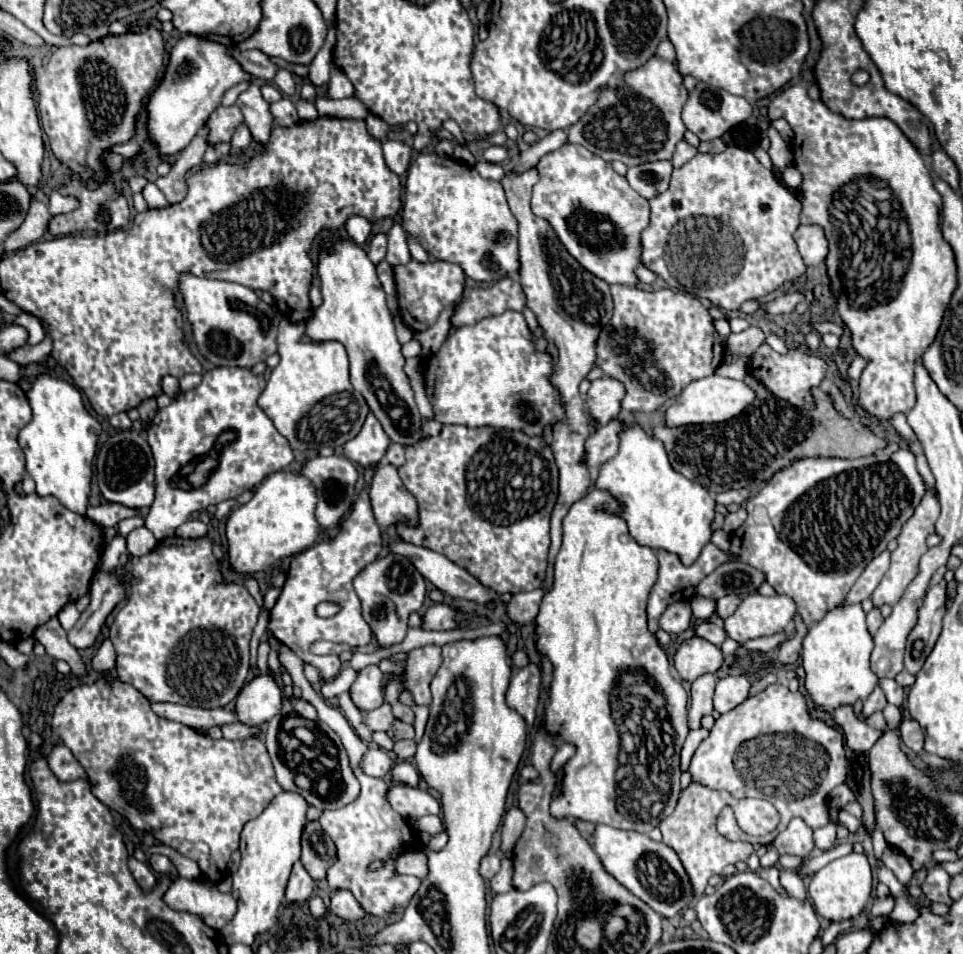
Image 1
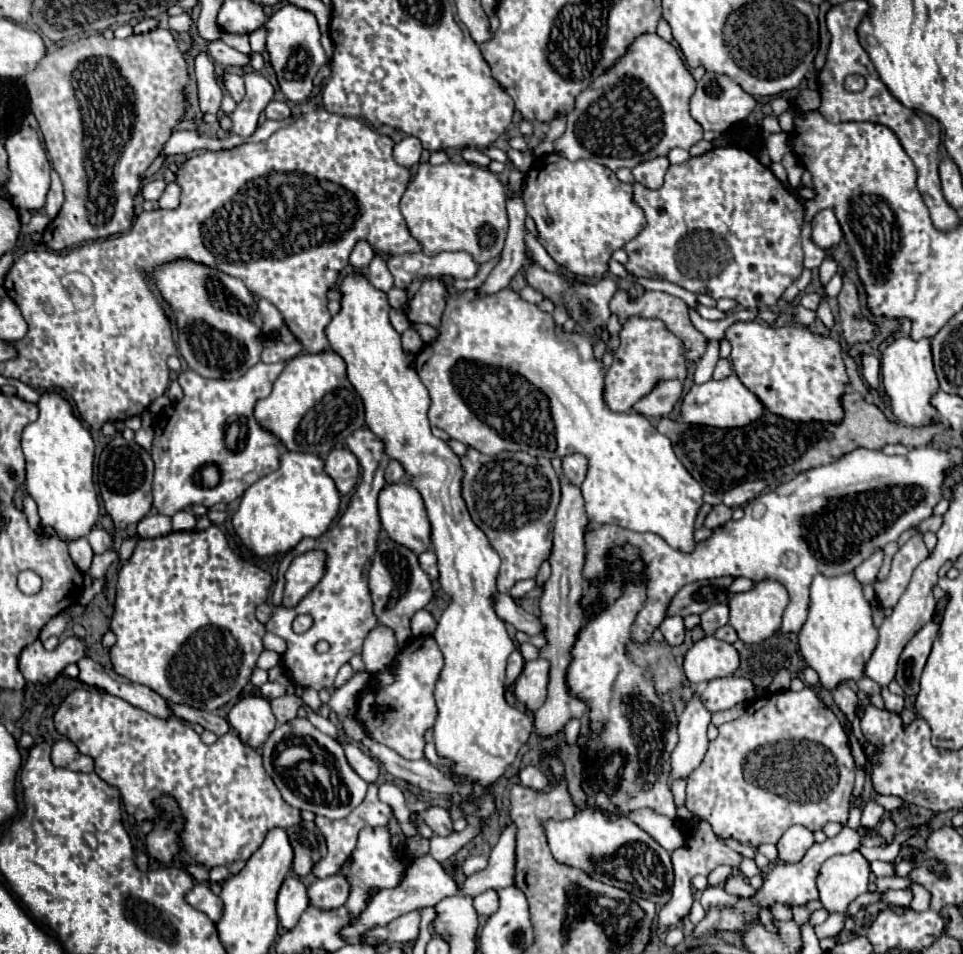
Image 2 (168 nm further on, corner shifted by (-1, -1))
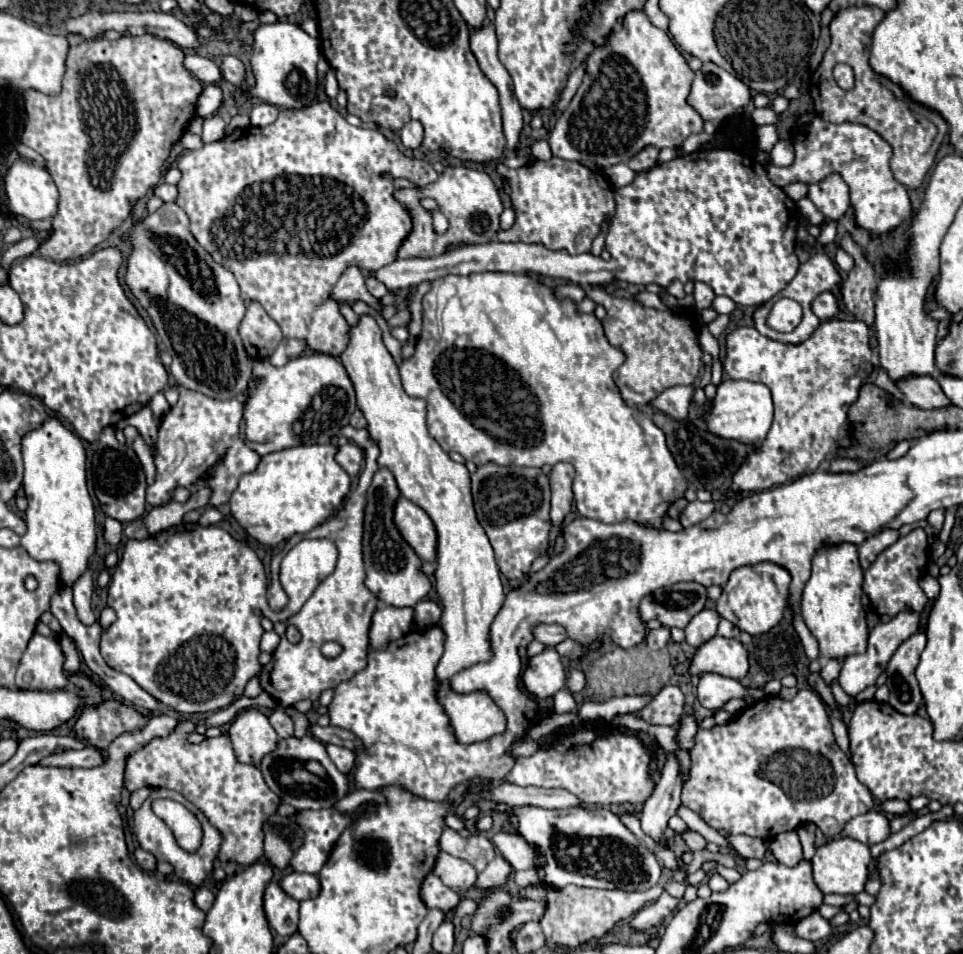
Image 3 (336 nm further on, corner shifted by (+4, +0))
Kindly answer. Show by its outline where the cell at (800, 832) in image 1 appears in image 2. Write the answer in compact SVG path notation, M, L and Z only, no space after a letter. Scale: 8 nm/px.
M793 825L777 843L779 859L785 863L797 863L813 843L813 833L809 829L805 829L803 825Z

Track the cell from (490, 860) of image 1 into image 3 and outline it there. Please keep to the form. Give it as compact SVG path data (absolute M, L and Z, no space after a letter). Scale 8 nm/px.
M446 852L438 854L432 872L454 892L466 892L474 884L478 874L476 868L472 868L472 864L456 856L448 856Z

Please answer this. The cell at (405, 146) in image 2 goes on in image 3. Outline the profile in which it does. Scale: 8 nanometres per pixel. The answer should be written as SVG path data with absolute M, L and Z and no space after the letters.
M416 120L408 122L408 124L400 130L400 138L402 138L402 144L404 144L406 148L410 148L410 150L418 148L418 146L422 144L422 124L416 122Z

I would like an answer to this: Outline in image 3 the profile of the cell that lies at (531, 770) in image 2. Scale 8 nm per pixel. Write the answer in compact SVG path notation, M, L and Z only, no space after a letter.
M580 728L572 736L562 734L562 742L548 744L530 758L518 758L506 780L516 786L566 788L586 804L618 806L644 802L654 788L648 776L650 754L636 736L598 736L590 728Z

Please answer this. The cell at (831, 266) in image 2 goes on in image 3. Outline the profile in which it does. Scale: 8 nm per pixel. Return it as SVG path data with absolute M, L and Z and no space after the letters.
M828 222L828 224L822 228L822 232L820 232L820 236L816 238L816 242L818 242L820 246L828 246L828 244L834 242L834 238L836 238L836 224L834 224L834 222Z

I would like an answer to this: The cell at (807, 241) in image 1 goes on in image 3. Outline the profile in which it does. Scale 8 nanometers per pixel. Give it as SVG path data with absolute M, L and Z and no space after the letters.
M838 174L828 176L826 180L822 180L818 184L810 184L808 198L824 214L824 224L838 222L850 208L848 186L844 184L844 180Z

